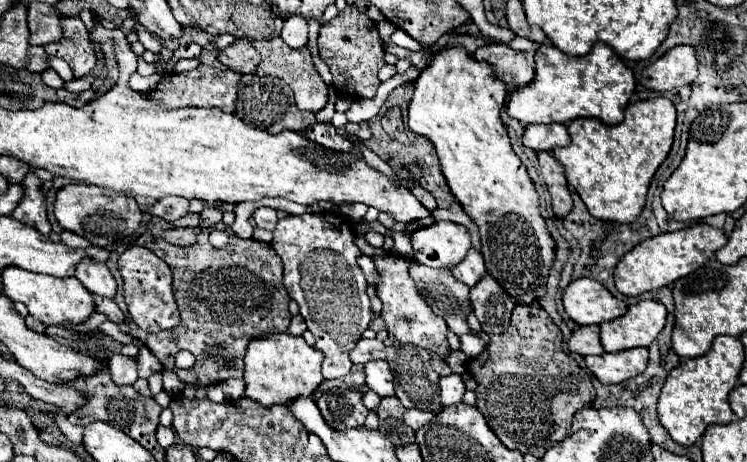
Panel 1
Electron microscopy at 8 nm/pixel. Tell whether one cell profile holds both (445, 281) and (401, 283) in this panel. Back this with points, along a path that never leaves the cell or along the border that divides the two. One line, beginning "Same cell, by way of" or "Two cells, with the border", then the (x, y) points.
Two cells, with the border (413, 260), (409, 268), (410, 277), (415, 282), (421, 296), (433, 309), (433, 312), (437, 316), (441, 316), (443, 320), (446, 320), (448, 329)

